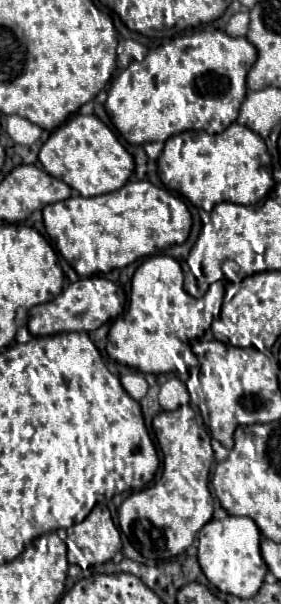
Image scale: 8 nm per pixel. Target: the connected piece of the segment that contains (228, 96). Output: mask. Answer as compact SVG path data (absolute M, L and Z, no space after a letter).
M195 31L189 37L171 39L167 45L151 49L145 59L133 61L123 73L119 73L109 89L105 109L111 123L131 145L145 145L151 141L167 141L171 135L187 129L203 129L207 133L225 131L239 113L239 105L247 95L245 77L257 59L255 47L245 37L231 37L225 31Z

